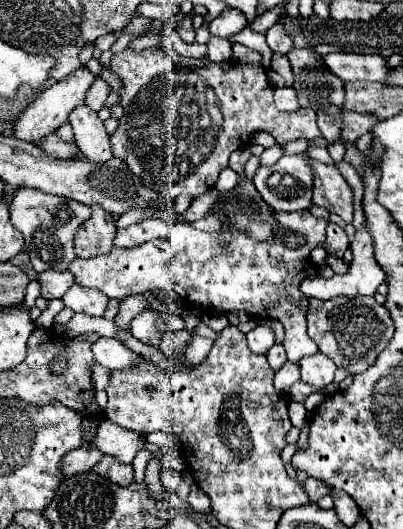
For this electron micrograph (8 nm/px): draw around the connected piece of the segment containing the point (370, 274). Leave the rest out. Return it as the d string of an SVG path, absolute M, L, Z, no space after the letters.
M364 222L364 226L362 226L362 230L356 232L356 238L354 238L350 250L352 250L352 256L354 256L354 258L352 258L352 264L350 264L350 268L348 268L346 274L342 274L342 276L334 274L332 278L316 276L314 280L302 282L302 290L304 290L306 294L310 294L312 298L322 298L322 300L324 300L324 298L328 300L328 298L334 298L334 296L344 296L344 298L364 298L364 296L374 296L374 294L376 294L376 288L384 282L386 274L380 270L378 262L374 260L372 238L370 238L370 234L368 234L366 222Z

